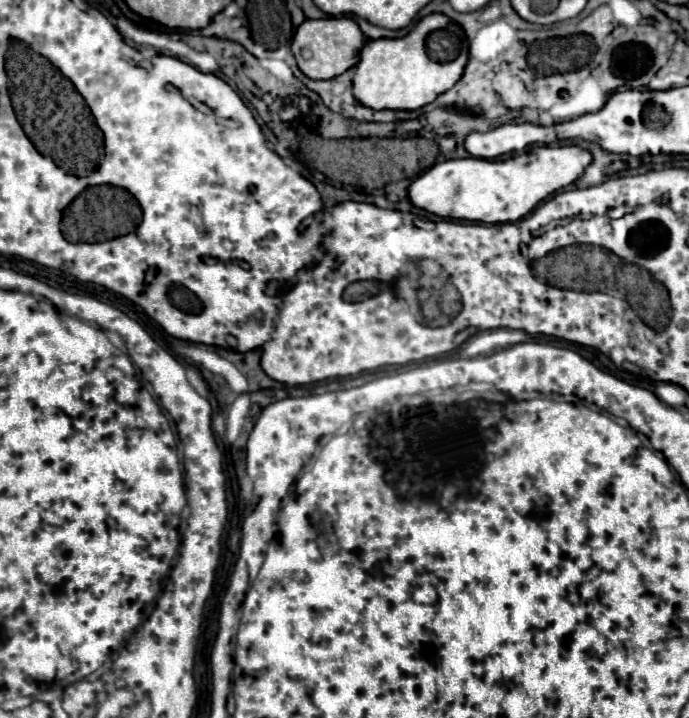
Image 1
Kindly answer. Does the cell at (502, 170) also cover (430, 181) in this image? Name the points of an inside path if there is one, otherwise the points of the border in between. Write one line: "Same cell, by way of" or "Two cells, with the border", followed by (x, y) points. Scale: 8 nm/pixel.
Same cell, by way of (500, 168), (452, 166)

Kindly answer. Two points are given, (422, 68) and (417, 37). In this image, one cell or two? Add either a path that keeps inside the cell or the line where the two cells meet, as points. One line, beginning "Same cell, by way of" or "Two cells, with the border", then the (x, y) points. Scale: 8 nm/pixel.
Same cell, by way of (413, 52)

